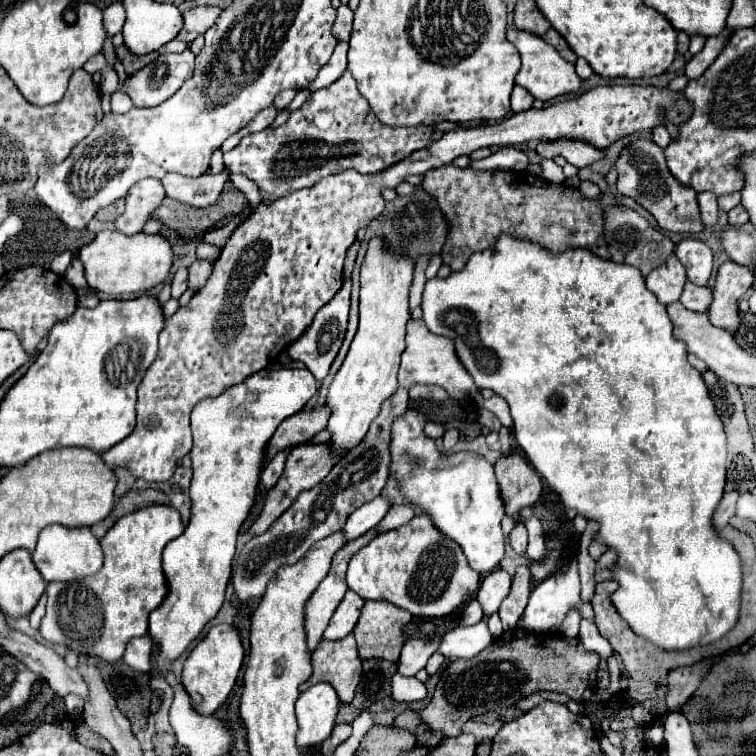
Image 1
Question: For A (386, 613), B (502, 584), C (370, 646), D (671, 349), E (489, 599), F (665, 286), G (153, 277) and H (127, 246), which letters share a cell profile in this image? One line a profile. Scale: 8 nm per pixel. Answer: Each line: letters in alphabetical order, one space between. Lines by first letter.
A C
B E
D
F
G H

